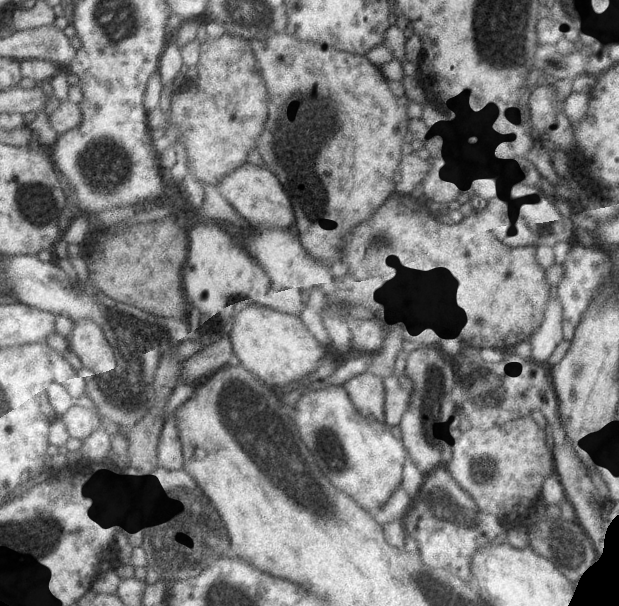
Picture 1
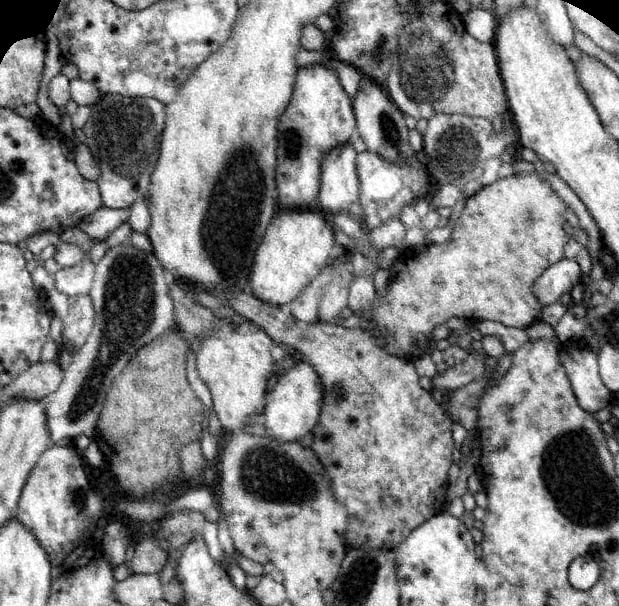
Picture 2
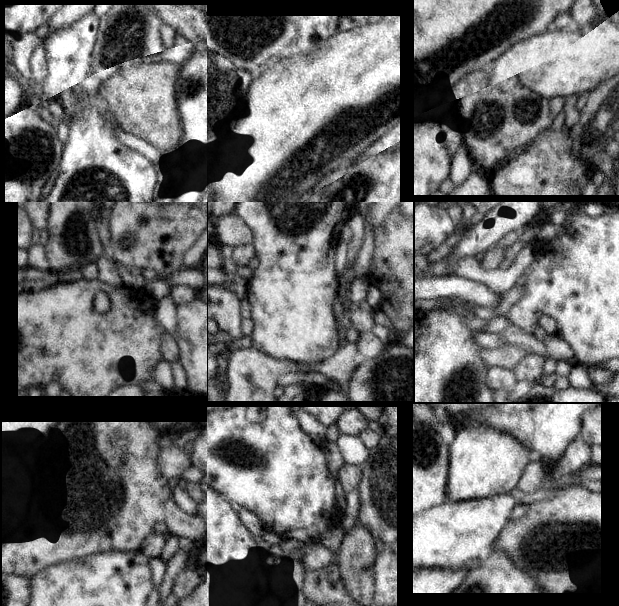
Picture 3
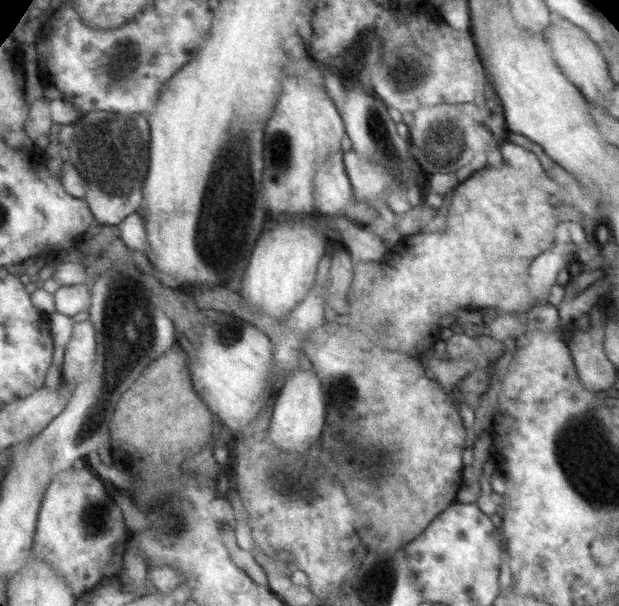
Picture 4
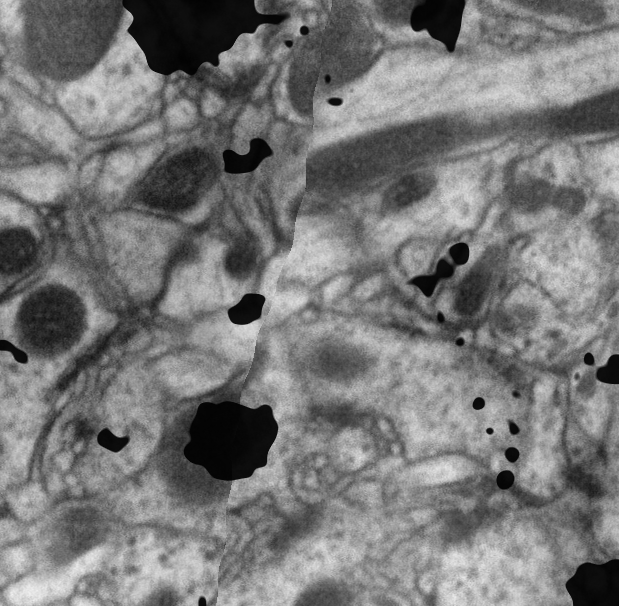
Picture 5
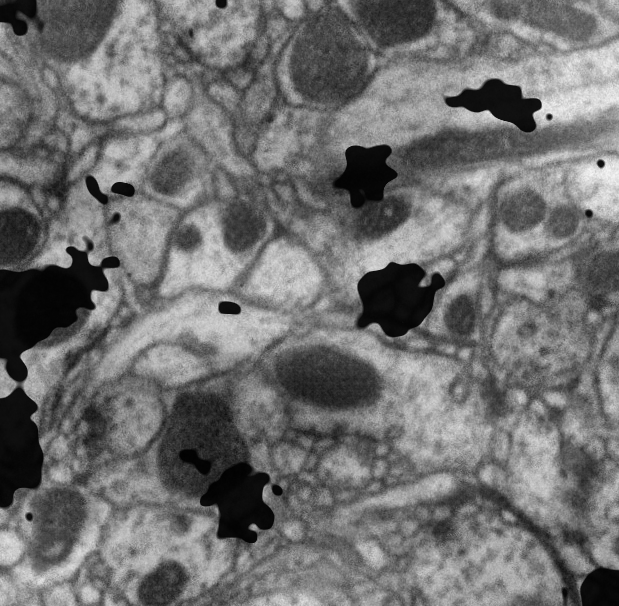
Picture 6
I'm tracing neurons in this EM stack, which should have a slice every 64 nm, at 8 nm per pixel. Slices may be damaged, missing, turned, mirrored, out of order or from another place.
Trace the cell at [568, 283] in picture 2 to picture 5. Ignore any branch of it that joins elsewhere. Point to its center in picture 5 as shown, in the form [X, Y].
[447, 469]

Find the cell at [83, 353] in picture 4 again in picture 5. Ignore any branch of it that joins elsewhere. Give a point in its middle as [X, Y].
[123, 164]

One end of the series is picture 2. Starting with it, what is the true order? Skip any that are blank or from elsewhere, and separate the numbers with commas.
2, 4, 1, 5, 3, 6

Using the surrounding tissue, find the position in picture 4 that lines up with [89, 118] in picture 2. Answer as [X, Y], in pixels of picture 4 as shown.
[75, 137]

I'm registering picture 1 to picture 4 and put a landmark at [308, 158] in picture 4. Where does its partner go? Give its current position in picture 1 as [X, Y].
[357, 439]

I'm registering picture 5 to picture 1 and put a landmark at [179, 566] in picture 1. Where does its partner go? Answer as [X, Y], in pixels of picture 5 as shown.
[348, 8]

